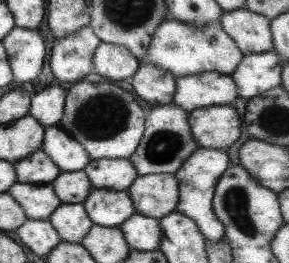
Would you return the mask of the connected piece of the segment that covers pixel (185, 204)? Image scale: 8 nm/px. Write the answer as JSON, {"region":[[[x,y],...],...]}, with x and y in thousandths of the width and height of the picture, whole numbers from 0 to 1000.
{"region":[[[685,559],[689,567],[668,574],[602,658],[616,711],[612,787],[602,802],[668,837],[716,916],[758,920],[775,913],[775,863],[737,810],[734,749],[758,669],[792,635],[792,597],[758,567]]]}

